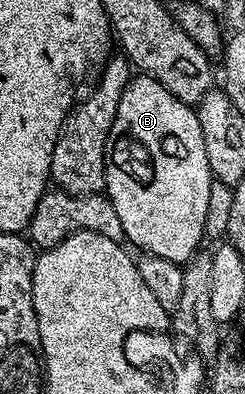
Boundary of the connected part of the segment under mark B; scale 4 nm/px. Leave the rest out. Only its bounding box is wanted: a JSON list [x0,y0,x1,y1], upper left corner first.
[105,74,212,265]

